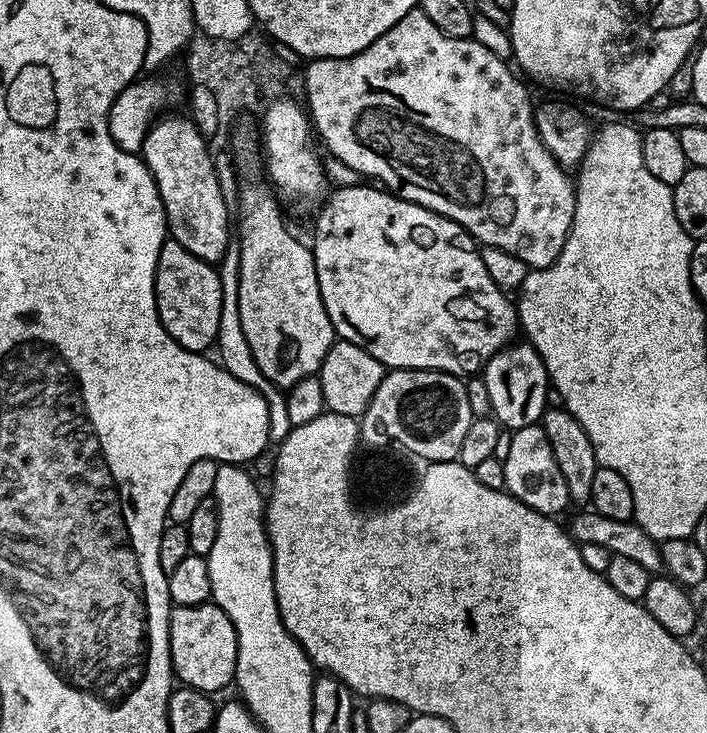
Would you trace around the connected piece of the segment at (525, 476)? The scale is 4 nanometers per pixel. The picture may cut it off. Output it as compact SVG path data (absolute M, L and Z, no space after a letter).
M540 424L515 429L509 436L512 437L509 440L507 437L506 447L502 452L504 488L514 498L518 498L518 502L530 506L530 510L538 510L544 516L559 517L559 512L569 506L570 499L566 481L554 458L554 450L550 450L550 438L546 438Z

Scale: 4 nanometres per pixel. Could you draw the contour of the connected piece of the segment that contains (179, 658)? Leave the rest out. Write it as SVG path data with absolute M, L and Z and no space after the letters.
M214 603L198 606L173 607L172 616L168 619L168 641L170 642L170 658L175 679L181 685L197 688L200 692L217 694L224 687L231 685L236 678L236 659L238 658L238 638L234 634L234 626L230 618Z

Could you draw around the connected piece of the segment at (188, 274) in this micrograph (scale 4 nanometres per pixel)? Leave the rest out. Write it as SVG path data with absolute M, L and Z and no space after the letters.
M165 239L156 267L156 305L162 326L186 350L207 353L215 345L222 313L220 273L202 258L190 254L176 240Z

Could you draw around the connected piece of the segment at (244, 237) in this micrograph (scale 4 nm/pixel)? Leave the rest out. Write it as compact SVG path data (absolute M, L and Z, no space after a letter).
M248 124L235 125L234 131L230 136L230 156L231 154L233 158L236 159L236 168L240 171L241 182L244 183L240 188L240 235L238 235L238 241L241 254L240 277L238 278L238 313L242 322L243 333L246 334L246 341L249 342L250 351L254 356L254 361L258 364L259 370L265 375L265 378L272 384L275 384L276 387L281 390L287 390L295 386L298 382L302 382L302 378L314 376L319 373L322 362L330 350L330 346L336 343L338 337L336 331L332 329L332 323L326 314L326 306L322 302L322 294L318 286L316 263L314 262L314 254L312 253L311 247L309 247L305 241L303 244L303 242L288 229L288 224L284 221L283 214L280 213L281 201L278 199L277 193L262 179L262 144L258 139L257 129L255 132Z

